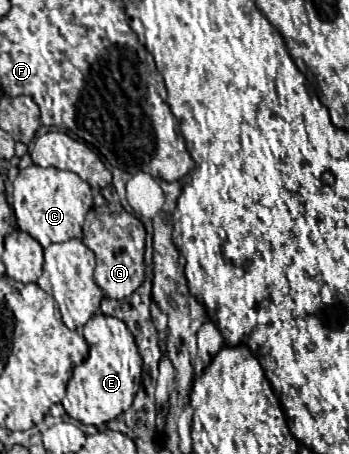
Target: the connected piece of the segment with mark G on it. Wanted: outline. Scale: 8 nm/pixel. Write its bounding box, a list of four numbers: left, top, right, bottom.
[83,204,145,300]

